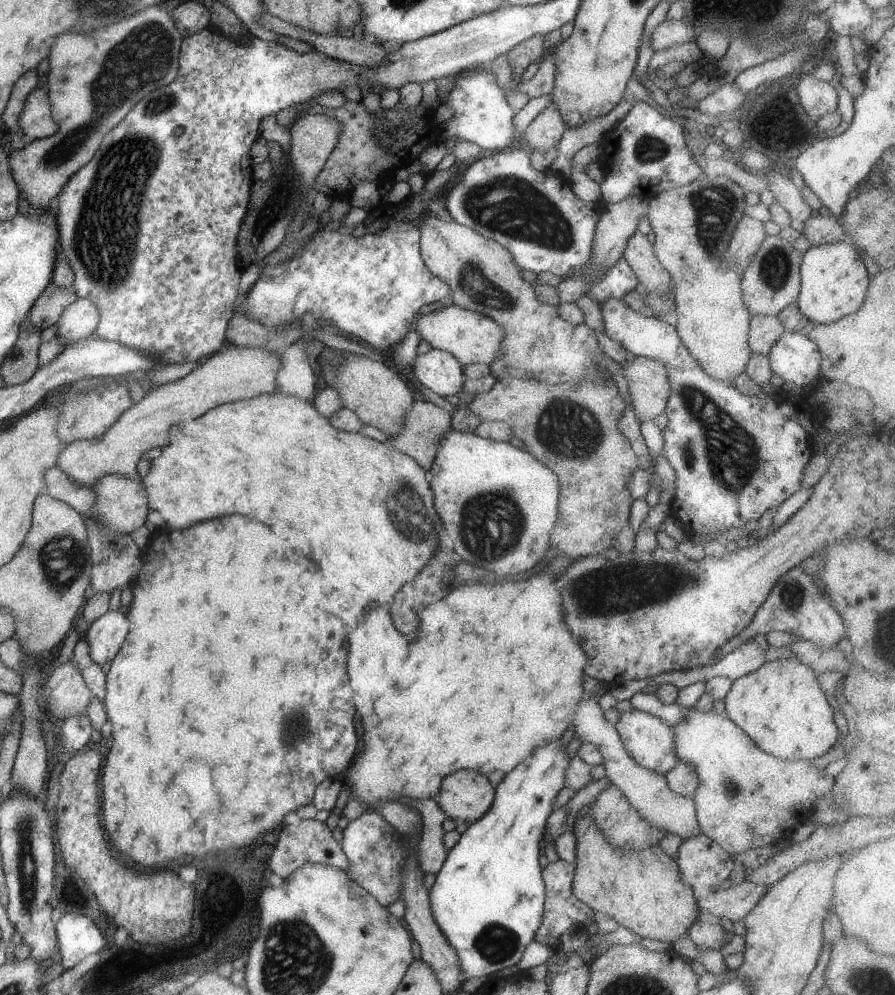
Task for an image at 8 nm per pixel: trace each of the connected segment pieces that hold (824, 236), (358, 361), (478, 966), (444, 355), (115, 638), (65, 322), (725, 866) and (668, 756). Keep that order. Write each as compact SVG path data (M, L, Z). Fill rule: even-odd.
M822 215L811 216L804 222L804 231L802 234L812 247L817 247L824 243L849 241L845 230L834 216L830 218L823 217Z
M349 352L339 353L345 358L345 361L338 367L333 367L328 363L320 363L319 358L315 361L323 372L320 376L340 398L339 403L353 410L363 424L376 426L388 436L400 435L403 432L405 415L414 402L411 384L407 380L402 380L402 377L391 370L388 365L385 366L376 360Z
M560 739L553 740L546 746L538 746L532 758L507 772L495 788L496 796L488 812L461 834L459 842L448 850L447 858L436 875L429 892L432 914L444 938L455 948L461 969L468 979L489 976L517 964L526 947L535 940L545 903L545 882L538 863L544 848L543 833L546 820L553 812L554 799L565 787L564 776L571 759Z
M431 349L419 354L412 364L416 378L438 396L455 400L467 380L464 367L449 352Z
M117 609L105 612L87 629L89 653L93 661L108 666L120 650L130 626L127 610Z
M86 297L69 304L58 322L56 337L67 346L87 338L98 326L100 311L98 305Z
M702 832L683 841L676 862L680 878L696 892L728 884L736 864L733 855Z
M633 708L631 711L620 713L615 729L618 731L628 754L642 768L650 769L665 776L679 761L675 753L674 731L672 730L672 726L662 724L660 717L655 717L650 713Z

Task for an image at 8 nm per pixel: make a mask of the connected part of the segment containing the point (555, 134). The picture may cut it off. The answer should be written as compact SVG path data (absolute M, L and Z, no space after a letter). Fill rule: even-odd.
M551 100L550 104L531 120L522 136L525 136L530 148L547 152L559 144L566 129L567 124L559 113L557 104Z

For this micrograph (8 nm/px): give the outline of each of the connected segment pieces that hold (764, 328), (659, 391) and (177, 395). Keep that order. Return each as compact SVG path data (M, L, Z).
M756 315L750 319L748 344L752 353L769 356L773 344L784 334L785 326L774 315Z
M634 357L623 367L636 418L652 420L665 412L671 395L666 367L658 360Z
M226 346L209 355L184 378L154 387L142 400L125 410L97 439L76 439L58 455L57 464L72 482L93 487L104 475L140 479L136 464L148 449L164 447L172 440L172 430L184 419L196 419L210 409L234 401L277 392L276 377L281 355L263 348Z

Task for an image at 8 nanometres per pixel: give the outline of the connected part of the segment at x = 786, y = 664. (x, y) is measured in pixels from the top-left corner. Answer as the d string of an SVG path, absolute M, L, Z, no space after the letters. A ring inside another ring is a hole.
M796 657L765 662L753 673L748 673L731 684L725 697L724 714L735 722L764 752L791 761L812 761L838 748L838 728L834 723L835 704L821 689L815 672Z

